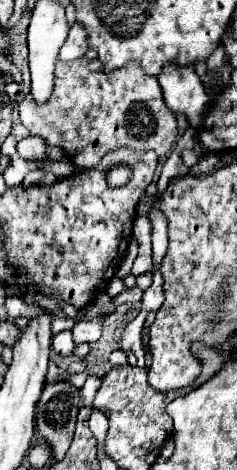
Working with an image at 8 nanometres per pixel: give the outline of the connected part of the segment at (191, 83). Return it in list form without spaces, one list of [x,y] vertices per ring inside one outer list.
[[[170,65],[158,75],[158,81],[170,111],[174,115],[186,117],[188,125],[198,129],[202,125],[210,97],[206,95],[202,81],[194,73],[194,67]]]

